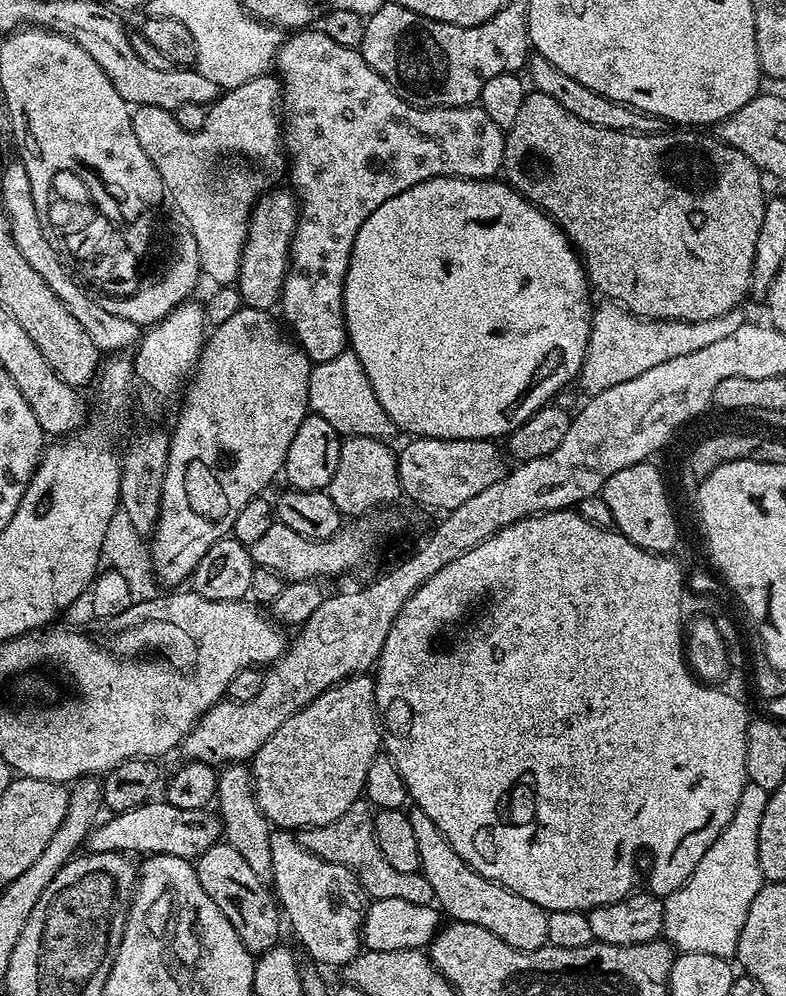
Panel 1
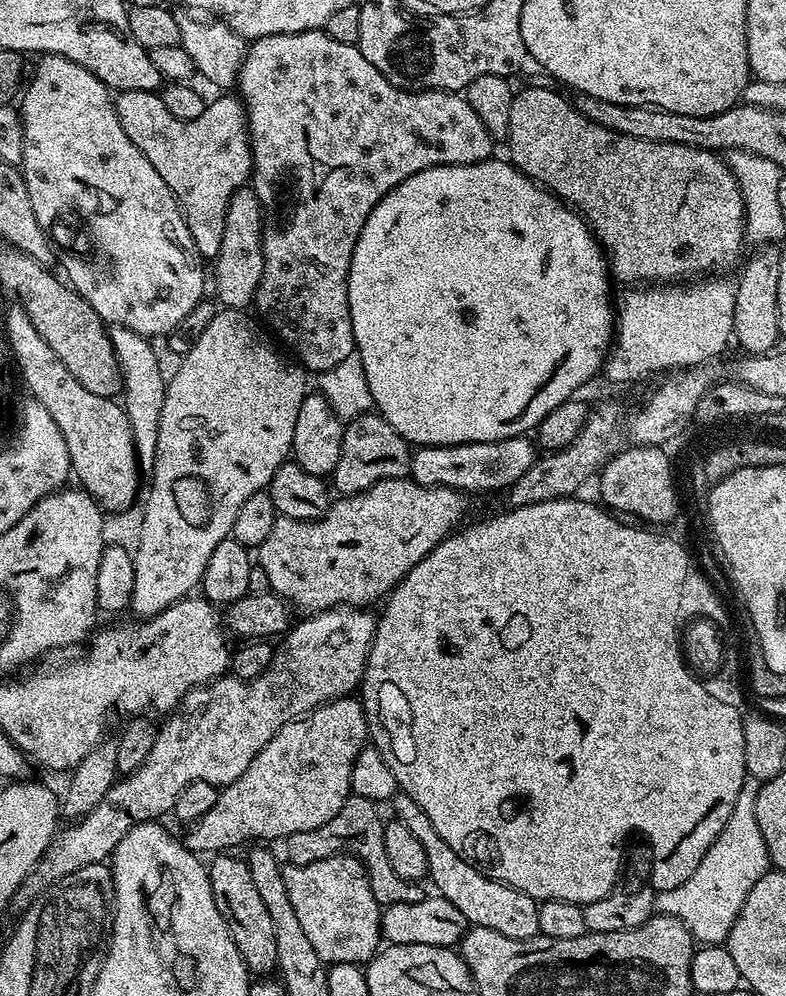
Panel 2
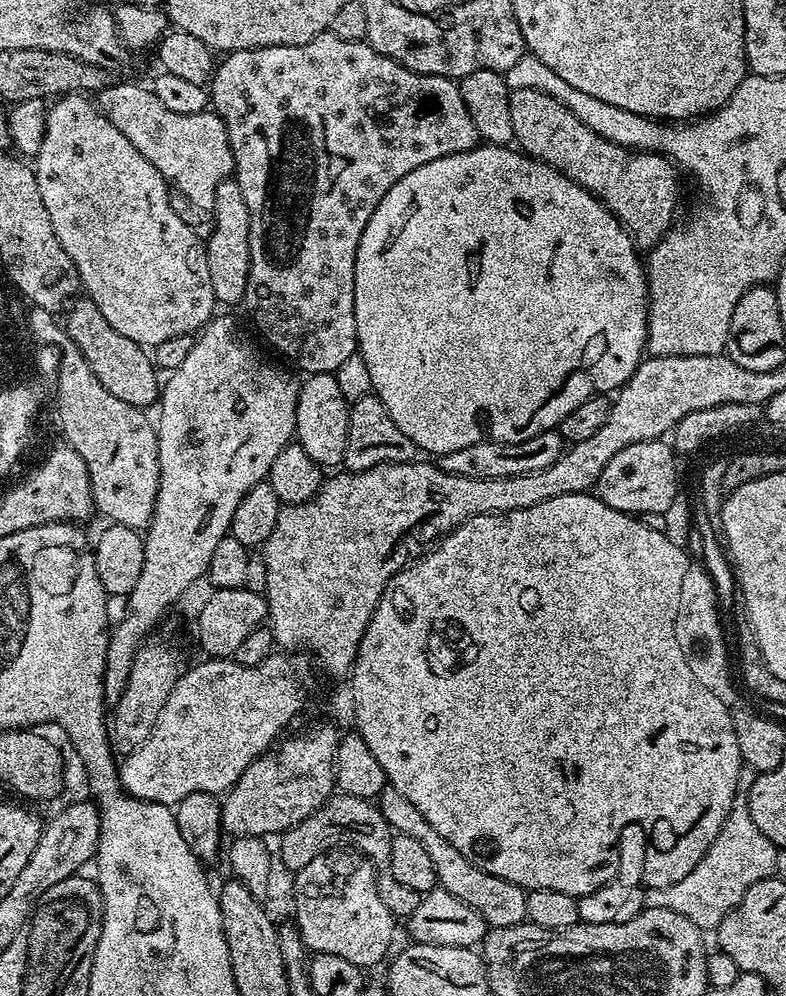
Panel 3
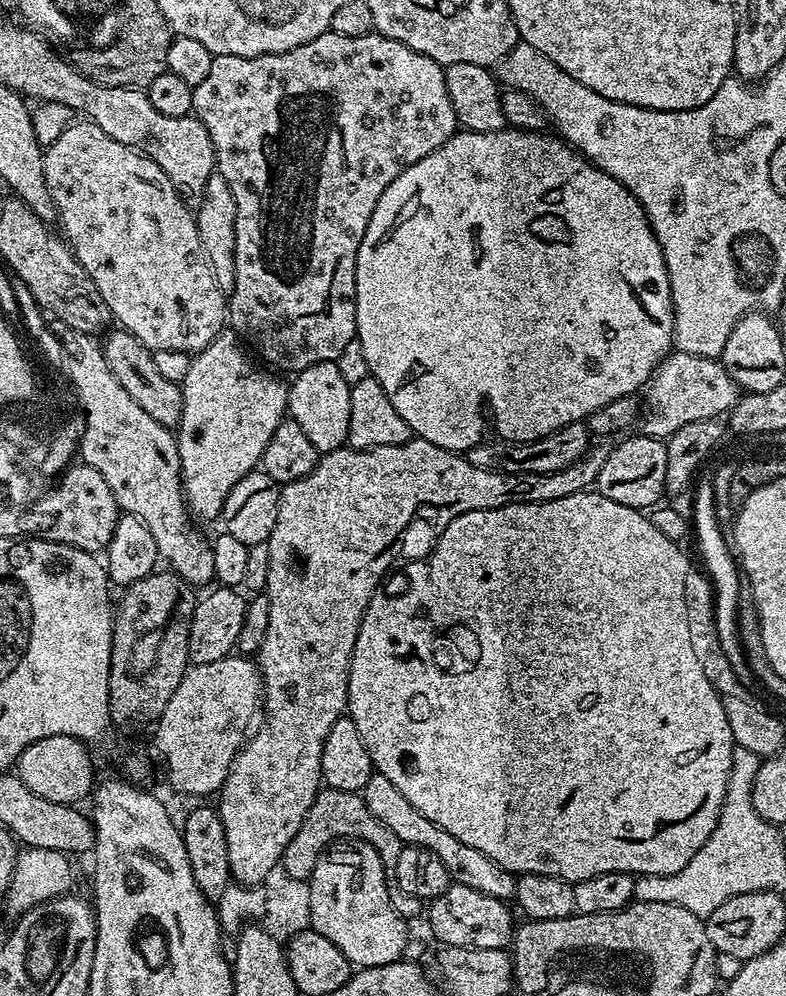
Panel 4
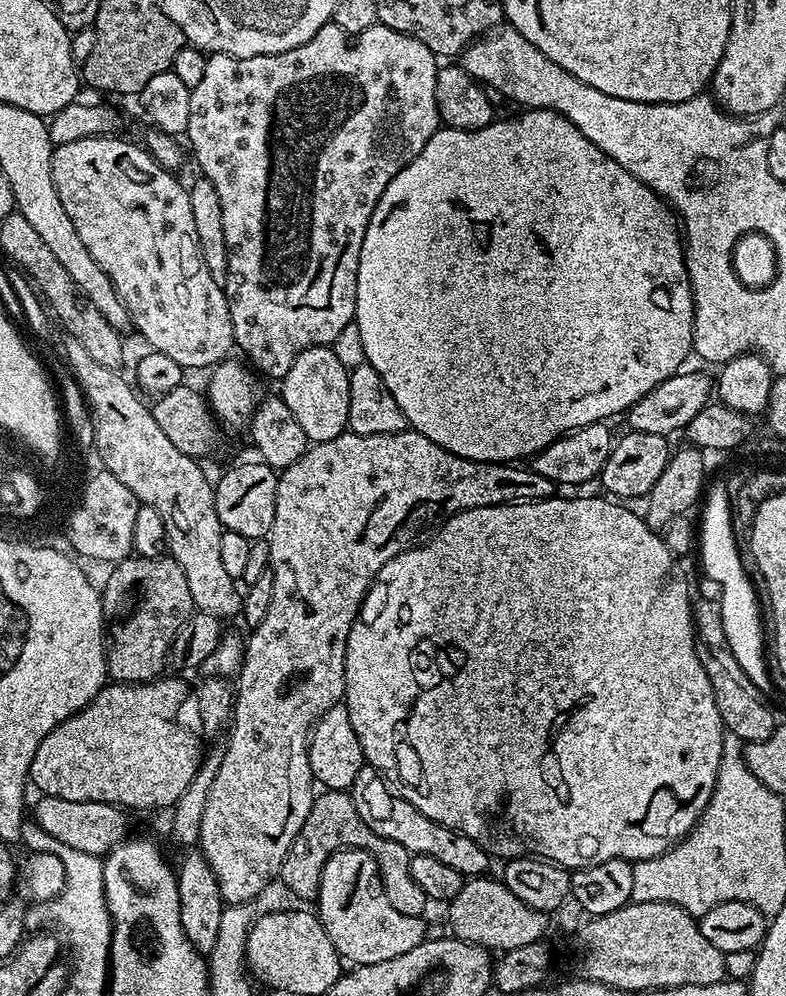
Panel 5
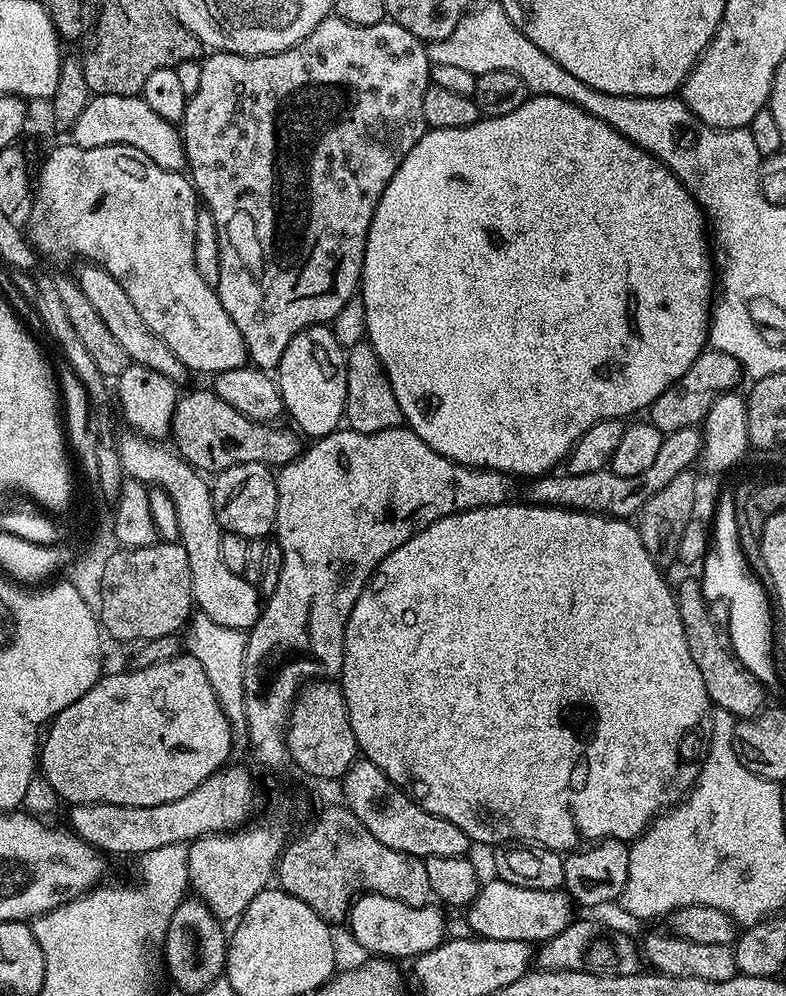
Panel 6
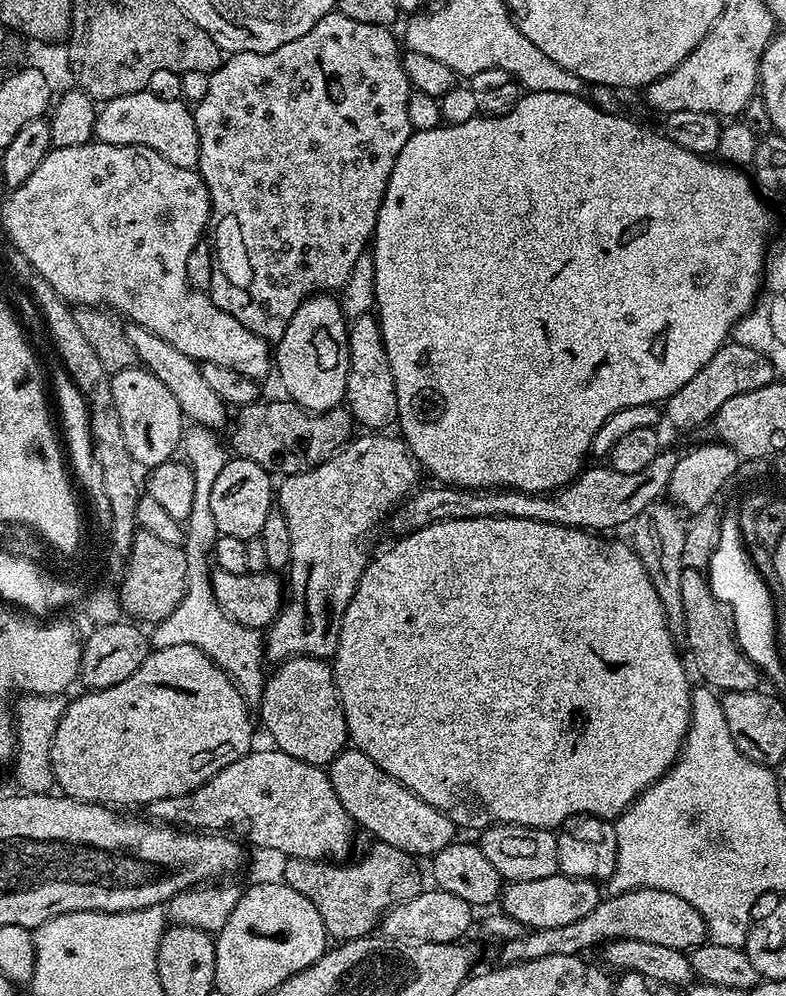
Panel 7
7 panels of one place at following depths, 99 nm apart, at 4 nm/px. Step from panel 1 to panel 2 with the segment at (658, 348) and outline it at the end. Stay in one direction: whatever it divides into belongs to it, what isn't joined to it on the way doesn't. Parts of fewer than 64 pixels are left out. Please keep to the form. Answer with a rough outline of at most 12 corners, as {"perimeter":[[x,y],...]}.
{"perimeter":[[736,285],[644,286],[618,308],[613,385],[707,365]]}

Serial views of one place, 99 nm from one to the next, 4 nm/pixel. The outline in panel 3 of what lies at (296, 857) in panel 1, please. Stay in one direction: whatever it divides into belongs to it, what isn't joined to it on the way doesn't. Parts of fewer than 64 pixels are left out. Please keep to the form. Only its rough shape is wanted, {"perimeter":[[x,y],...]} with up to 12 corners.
{"perimeter":[[336,846],[295,873],[309,953],[368,970],[398,920],[367,855]]}

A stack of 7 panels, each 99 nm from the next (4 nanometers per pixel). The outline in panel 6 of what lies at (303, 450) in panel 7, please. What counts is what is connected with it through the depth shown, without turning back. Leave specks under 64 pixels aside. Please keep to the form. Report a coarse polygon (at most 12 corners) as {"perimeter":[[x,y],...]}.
{"perimeter":[[214,391],[176,401],[171,443],[201,474],[283,466],[301,433],[263,424]]}

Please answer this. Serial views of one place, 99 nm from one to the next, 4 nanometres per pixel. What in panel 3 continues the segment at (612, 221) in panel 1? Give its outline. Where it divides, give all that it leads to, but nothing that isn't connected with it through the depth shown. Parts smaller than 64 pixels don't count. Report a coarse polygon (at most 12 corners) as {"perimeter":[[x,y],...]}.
{"perimeter":[[510,91],[519,151],[578,182],[637,249],[673,227],[682,173]]}

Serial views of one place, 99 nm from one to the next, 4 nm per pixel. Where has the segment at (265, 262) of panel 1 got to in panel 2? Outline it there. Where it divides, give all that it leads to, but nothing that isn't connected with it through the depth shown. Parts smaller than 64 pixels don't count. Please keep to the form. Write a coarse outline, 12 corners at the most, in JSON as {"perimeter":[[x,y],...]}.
{"perimeter":[[239,188],[214,257],[225,309],[255,301],[264,269],[264,216]]}

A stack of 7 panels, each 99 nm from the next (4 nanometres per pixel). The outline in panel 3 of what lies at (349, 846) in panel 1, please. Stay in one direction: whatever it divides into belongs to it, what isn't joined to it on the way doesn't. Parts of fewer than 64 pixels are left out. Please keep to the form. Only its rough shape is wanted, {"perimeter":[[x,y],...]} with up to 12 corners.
{"perimeter":[[336,794],[279,837],[289,873],[357,840],[393,916],[421,893],[394,879],[391,826],[373,801]]}

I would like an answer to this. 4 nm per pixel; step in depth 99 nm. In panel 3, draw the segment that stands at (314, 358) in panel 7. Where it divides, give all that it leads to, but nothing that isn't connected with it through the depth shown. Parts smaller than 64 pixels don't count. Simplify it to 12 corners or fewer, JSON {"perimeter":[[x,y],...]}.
{"perimeter":[[335,375],[300,384],[295,439],[332,470],[344,462],[350,401]]}

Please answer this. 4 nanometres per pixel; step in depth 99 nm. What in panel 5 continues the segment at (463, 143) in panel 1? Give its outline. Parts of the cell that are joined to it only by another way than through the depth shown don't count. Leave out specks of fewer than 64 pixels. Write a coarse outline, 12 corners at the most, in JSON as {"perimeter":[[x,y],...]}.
{"perimeter":[[379,22],[213,52],[188,140],[261,377],[355,321],[370,214],[442,126]]}

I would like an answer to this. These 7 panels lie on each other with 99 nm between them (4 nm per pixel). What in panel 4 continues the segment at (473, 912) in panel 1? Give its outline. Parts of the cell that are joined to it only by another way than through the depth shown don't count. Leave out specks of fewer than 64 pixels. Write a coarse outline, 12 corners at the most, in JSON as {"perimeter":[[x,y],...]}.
{"perimeter":[[373,771],[362,795],[370,814],[438,854],[455,883],[505,902],[516,876],[418,814]]}

